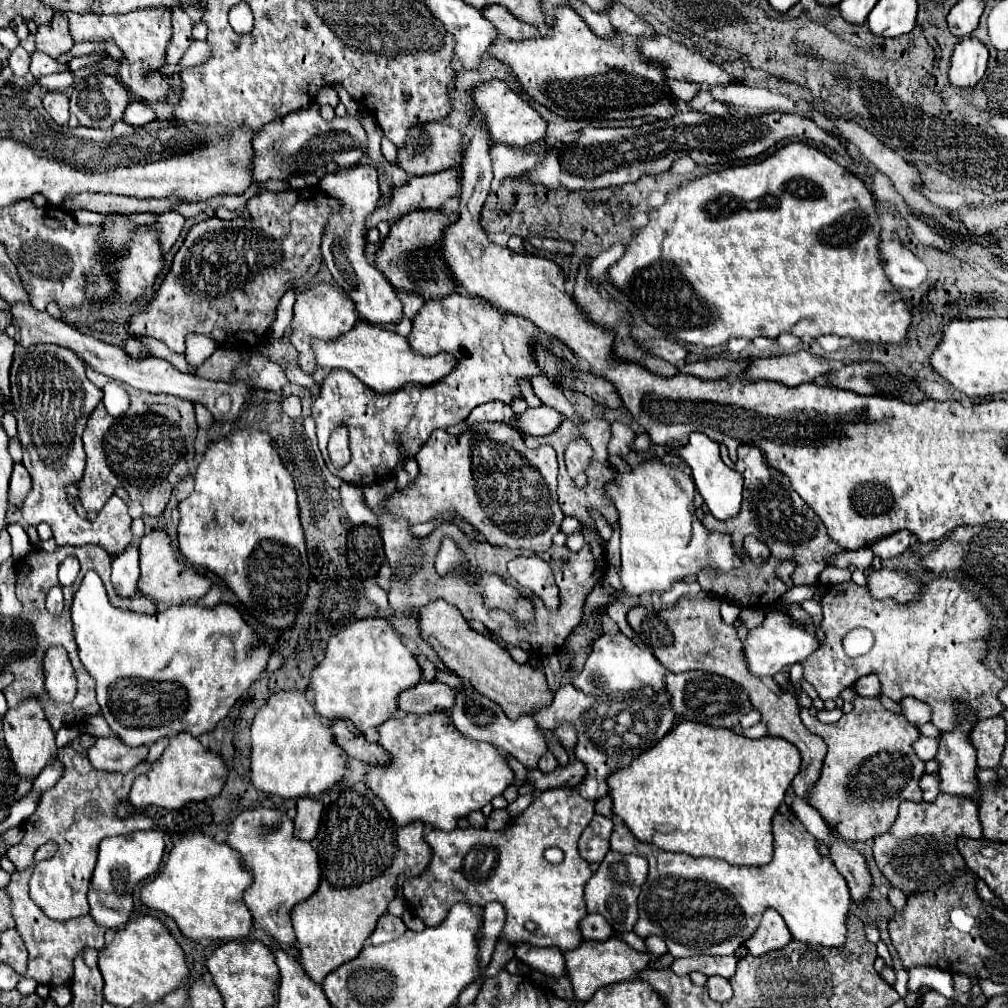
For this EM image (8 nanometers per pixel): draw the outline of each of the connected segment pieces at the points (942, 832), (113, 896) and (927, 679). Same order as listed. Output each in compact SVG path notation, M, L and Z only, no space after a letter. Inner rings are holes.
M939 793L933 803L903 801L891 829L875 837L873 857L893 887L901 889L905 895L925 893L949 885L957 875L955 871L967 871L967 863L957 849L959 837L981 839L981 821L975 801L945 793Z
M135 831L131 835L103 839L99 845L99 861L93 871L91 887L87 893L89 899L89 915L93 921L103 925L105 929L123 927L133 911L133 889L137 883L151 877L163 859L165 843L163 831Z
M937 577L925 587L925 595L911 605L901 605L893 599L873 599L867 587L859 587L853 581L831 585L823 597L821 629L827 637L827 643L823 643L819 651L811 653L811 657L803 661L803 677L815 687L823 701L837 699L839 693L853 685L859 677L873 673L881 681L881 693L885 693L895 703L899 703L903 697L915 697L919 701L929 703L933 707L933 723L941 731L949 731L957 725L959 703L967 707L967 713L975 713L977 719L995 717L1005 711L1005 705L999 701L997 693L1005 689L1007 683L997 679L993 671L989 671L985 665L989 653L989 639L999 635L999 631L993 625L985 605L951 577ZM855 627L871 629L875 635L875 647L863 657L851 659L845 655L841 639Z

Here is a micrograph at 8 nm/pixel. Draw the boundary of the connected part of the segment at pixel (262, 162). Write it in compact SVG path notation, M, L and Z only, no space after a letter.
M313 103L307 109L289 113L279 121L271 121L263 125L251 139L253 161L251 175L255 187L263 187L271 181L287 181L287 177L315 173L315 169L325 167L327 163L337 163L339 167L357 165L367 155L367 135L361 123L347 115L335 117L333 121L323 121L319 115L319 105Z

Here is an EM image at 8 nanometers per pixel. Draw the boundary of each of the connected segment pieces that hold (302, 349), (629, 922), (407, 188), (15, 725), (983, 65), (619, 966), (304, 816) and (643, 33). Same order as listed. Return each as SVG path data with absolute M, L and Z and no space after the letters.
M319 283L311 289L305 289L297 295L297 301L295 301L295 317L293 317L293 323L291 323L291 345L297 349L299 357L297 357L297 363L301 367L303 373L311 375L313 369L315 369L315 353L311 349L311 341L313 339L323 339L323 341L335 341L339 335L347 333L353 329L357 321L357 311L355 311L355 305L353 301L335 285L329 285L329 283Z
M609 851L601 861L597 873L585 885L585 901L589 913L601 913L619 933L627 933L633 929L637 921L637 897L641 893L641 885L647 879L647 859L641 855L623 855L617 851Z
M453 169L435 173L435 175L423 175L423 177L409 177L407 183L401 187L391 189L391 201L383 199L375 207L375 213L367 219L367 229L377 227L381 221L391 223L399 217L417 211L417 209L435 209L449 197L457 193L461 187L457 173Z
M25 699L19 707L9 709L3 717L3 735L5 745L11 753L11 761L15 767L15 773L21 779L35 779L49 763L57 759L57 745L55 745L55 733L43 713L43 707L37 699Z
M965 37L961 43L957 43L947 71L951 87L973 89L987 69L987 59L989 51L981 41Z
M609 937L607 941L583 941L581 947L563 953L565 959L565 971L569 975L569 981L573 985L573 993L577 1001L587 1001L593 997L593 993L605 985L619 983L619 981L631 981L637 979L637 975L647 967L649 955L639 953L631 949L623 939Z
M311 797L297 799L297 817L295 817L295 837L301 837L305 841L311 841L321 823L323 815L323 803Z
M611 1L609 9L607 9L607 15L609 15L609 21L611 25L619 31L619 33L627 33L631 37L653 37L655 31L641 19L637 17L635 13L631 13L625 5L621 3L615 3Z

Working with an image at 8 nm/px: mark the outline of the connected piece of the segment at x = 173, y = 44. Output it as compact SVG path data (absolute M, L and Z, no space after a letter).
M177 5L169 7L169 9L173 9L173 37L167 45L167 63L177 65L179 59L183 57L183 53L187 51L189 43L191 43L193 23L191 23L189 15L183 9L179 9Z

